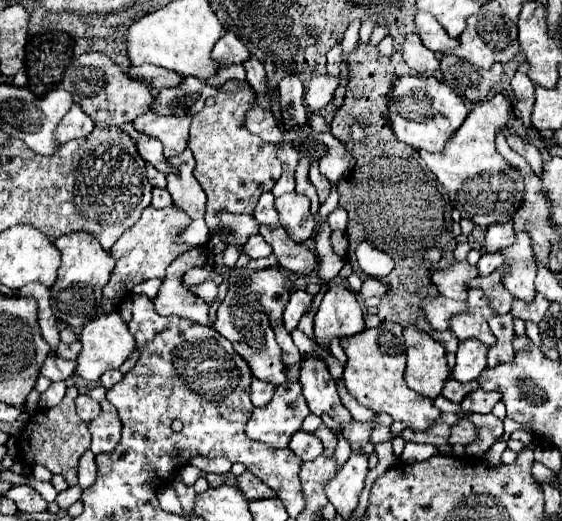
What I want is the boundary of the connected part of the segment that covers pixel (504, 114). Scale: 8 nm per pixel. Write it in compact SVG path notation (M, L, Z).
M496 94L486 102L474 104L460 130L452 134L448 146L442 152L432 154L426 150L418 150L420 158L444 186L448 196L456 200L456 208L460 210L462 218L468 218L478 226L490 226L494 222L508 220L510 212L520 206L524 196L522 176L512 170L512 166L496 152L494 146L496 132L508 124L508 114L510 102L502 94Z

